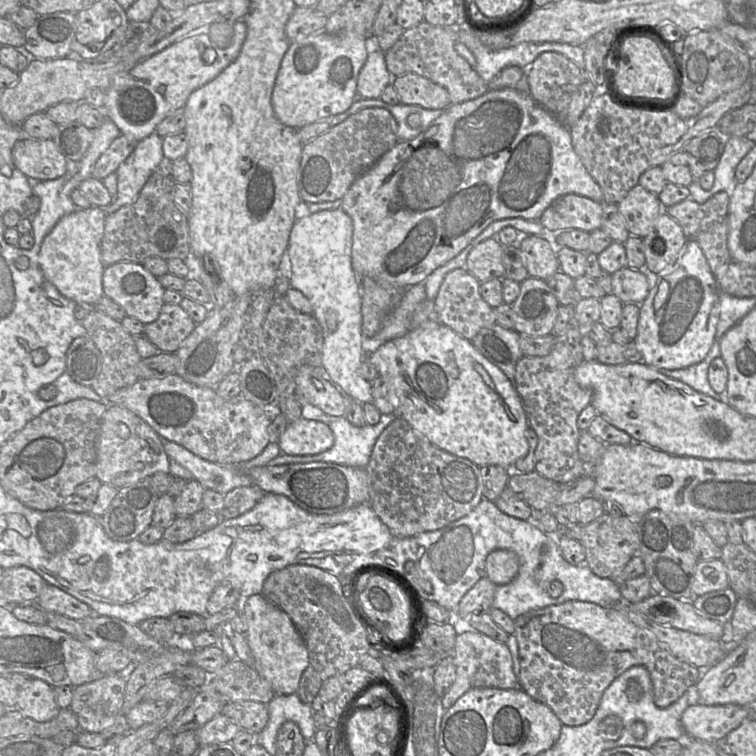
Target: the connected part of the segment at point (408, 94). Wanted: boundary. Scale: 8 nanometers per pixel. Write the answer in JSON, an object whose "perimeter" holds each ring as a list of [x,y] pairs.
{"perimeter":[[[416,73],[392,77],[401,104],[421,106],[425,109],[446,109],[451,105],[447,90]]]}

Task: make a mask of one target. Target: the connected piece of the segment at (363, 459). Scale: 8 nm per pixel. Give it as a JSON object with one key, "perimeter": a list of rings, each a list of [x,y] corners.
{"perimeter":[[[394,413],[382,414],[379,422],[375,425],[366,424],[364,426],[356,426],[352,424],[346,417],[336,416],[336,419],[328,423],[335,436],[334,444],[330,449],[315,455],[288,455],[281,453],[276,458],[274,458],[269,463],[269,465],[327,462],[357,468],[367,468],[377,439],[383,430],[388,427],[396,418],[397,415]]]}

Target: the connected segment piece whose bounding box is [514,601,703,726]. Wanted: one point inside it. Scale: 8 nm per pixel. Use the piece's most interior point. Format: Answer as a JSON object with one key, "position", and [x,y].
{"position":[569,654]}

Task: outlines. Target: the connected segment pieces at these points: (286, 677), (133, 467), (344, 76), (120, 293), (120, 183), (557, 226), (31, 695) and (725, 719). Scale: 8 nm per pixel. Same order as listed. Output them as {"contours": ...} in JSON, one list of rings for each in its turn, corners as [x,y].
{"contours":[[[[262,594],[243,599],[241,612],[246,619],[245,637],[254,657],[255,670],[270,684],[276,695],[298,691],[303,672],[309,665],[308,650],[291,618]]],[[[109,405],[96,440],[96,475],[104,484],[122,488],[158,472],[169,473],[169,457],[163,439],[139,416],[120,405]]],[[[320,31],[303,39],[291,40],[275,80],[271,103],[277,119],[284,125],[299,130],[311,123],[343,113],[355,101],[358,74],[367,60],[373,41],[357,33],[328,33]]],[[[118,262],[105,267],[102,285],[105,296],[118,303],[127,316],[138,319],[144,325],[154,322],[165,304],[163,299],[165,289],[159,279],[142,263]]],[[[156,132],[152,133],[138,142],[116,172],[102,179],[113,199],[111,204],[101,207],[106,216],[134,203],[149,177],[162,168],[165,161],[169,161],[163,155],[162,142],[162,137]]],[[[566,194],[543,212],[539,222],[553,232],[565,229],[592,232],[601,228],[603,206],[603,202],[577,194]]],[[[33,678],[30,685],[20,688],[15,707],[36,722],[48,722],[59,713],[53,688],[45,681]]],[[[738,704],[689,705],[682,714],[681,723],[688,736],[706,742],[723,742],[725,737],[747,718],[752,716],[752,706]]]]}

